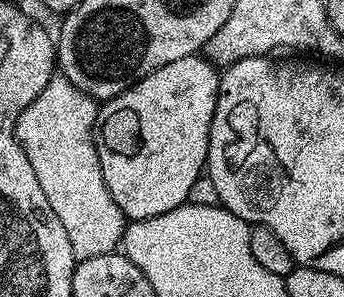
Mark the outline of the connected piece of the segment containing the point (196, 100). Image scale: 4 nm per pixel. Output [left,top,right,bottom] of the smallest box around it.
[94,54,219,221]

